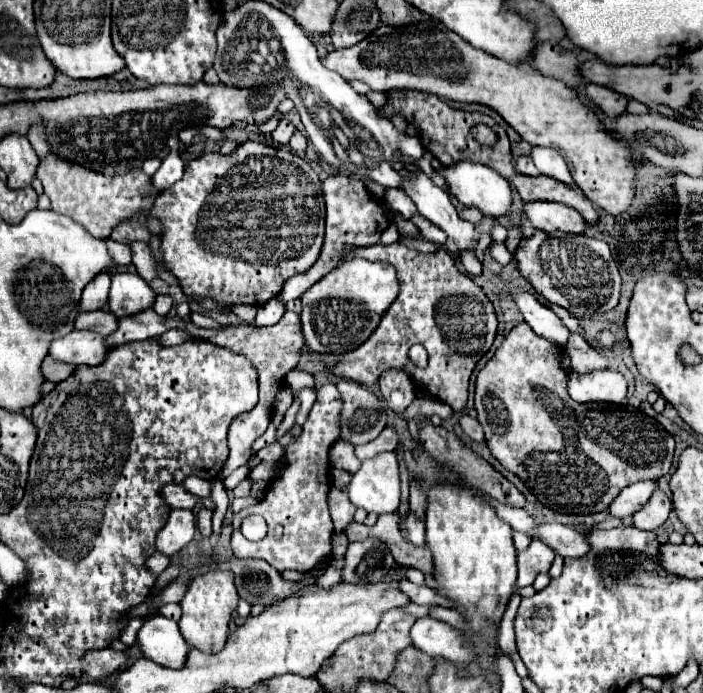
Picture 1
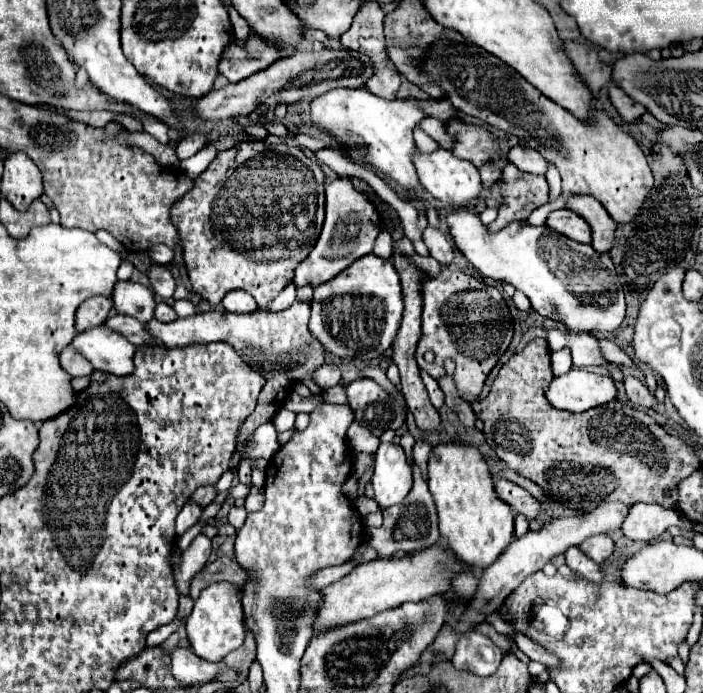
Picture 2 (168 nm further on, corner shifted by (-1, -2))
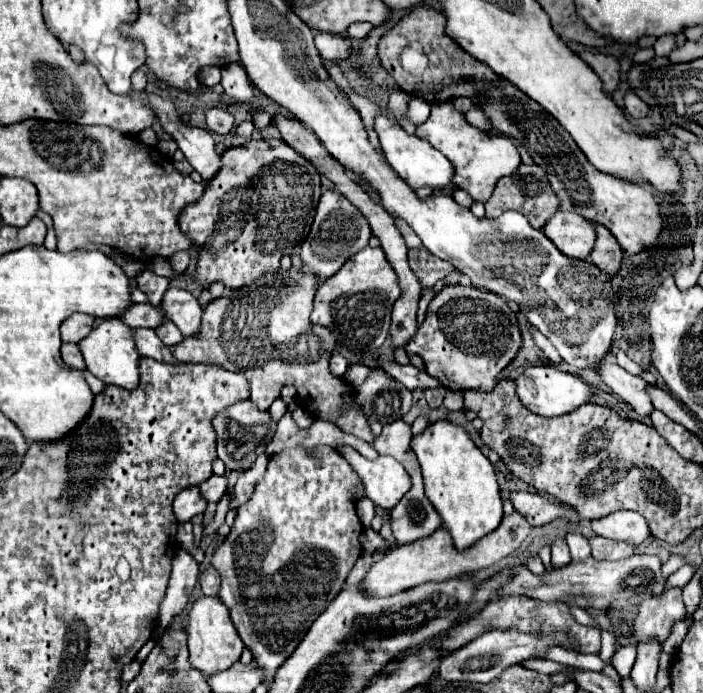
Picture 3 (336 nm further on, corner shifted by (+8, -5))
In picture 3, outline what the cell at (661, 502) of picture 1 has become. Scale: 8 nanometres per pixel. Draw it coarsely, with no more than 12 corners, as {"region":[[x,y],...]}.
{"region":[[636,512],[592,520],[596,536],[642,544],[648,524]]}

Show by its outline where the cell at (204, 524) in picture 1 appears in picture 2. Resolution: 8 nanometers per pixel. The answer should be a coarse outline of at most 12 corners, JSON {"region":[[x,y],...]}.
{"region":[[201,533],[181,553],[175,577],[179,593],[189,593],[193,575],[211,555],[211,539]]}

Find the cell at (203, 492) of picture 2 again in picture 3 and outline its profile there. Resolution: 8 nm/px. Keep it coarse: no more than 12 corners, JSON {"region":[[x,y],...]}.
{"region":[[210,476],[200,484],[208,502],[226,494],[226,476]]}

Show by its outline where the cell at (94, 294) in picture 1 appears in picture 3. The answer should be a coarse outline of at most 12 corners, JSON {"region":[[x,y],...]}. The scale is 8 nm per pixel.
{"region":[[74,314],[62,322],[62,342],[84,340],[94,318]]}

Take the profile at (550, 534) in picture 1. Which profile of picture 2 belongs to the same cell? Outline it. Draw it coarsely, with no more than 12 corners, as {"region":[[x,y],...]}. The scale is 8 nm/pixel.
{"region":[[609,535],[585,539],[579,549],[603,563],[615,551]]}

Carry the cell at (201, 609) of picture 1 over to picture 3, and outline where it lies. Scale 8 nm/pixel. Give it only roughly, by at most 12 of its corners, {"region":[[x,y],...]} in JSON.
{"region":[[200,598],[188,614],[190,664],[204,676],[240,660],[228,608]]}

